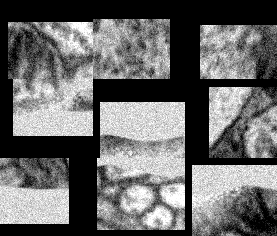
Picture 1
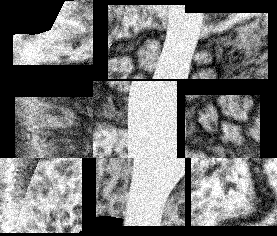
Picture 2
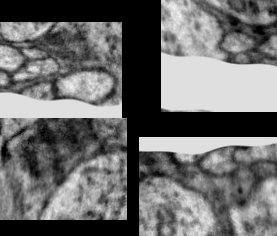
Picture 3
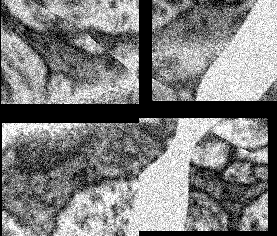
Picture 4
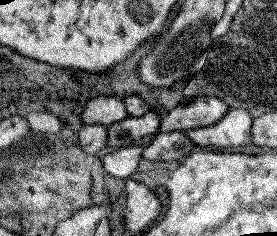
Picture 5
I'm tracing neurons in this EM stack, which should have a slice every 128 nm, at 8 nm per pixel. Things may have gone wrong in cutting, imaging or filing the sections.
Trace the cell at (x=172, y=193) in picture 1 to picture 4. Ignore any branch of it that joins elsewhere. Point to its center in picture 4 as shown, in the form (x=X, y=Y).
(x=242, y=133)

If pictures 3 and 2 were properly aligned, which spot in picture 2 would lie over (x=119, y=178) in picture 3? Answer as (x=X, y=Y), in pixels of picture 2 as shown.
(x=112, y=162)

